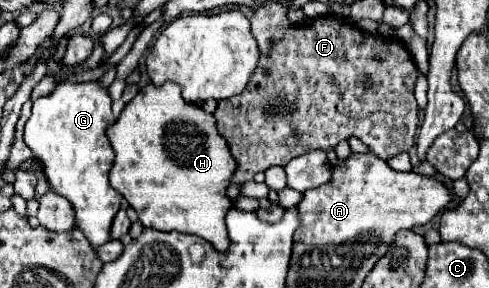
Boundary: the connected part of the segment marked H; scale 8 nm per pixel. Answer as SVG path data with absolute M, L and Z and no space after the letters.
M167 82L163 86L147 84L121 112L115 124L107 128L109 142L115 150L115 164L111 168L111 186L123 194L129 206L137 212L145 228L155 228L163 232L183 232L195 234L213 244L217 252L229 248L229 236L225 226L225 214L233 206L227 196L227 186L237 168L235 158L223 136L219 136L215 126L215 116L207 114L201 106L185 102L179 86Z

